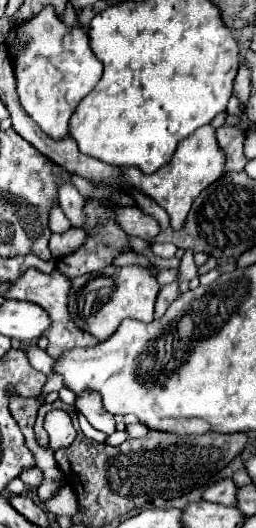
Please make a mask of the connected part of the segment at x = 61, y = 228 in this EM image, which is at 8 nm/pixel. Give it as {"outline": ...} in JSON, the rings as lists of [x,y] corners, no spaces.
{"outline":[[[57,204],[49,213],[49,229],[52,233],[63,233],[69,228],[71,228],[71,223]]]}

